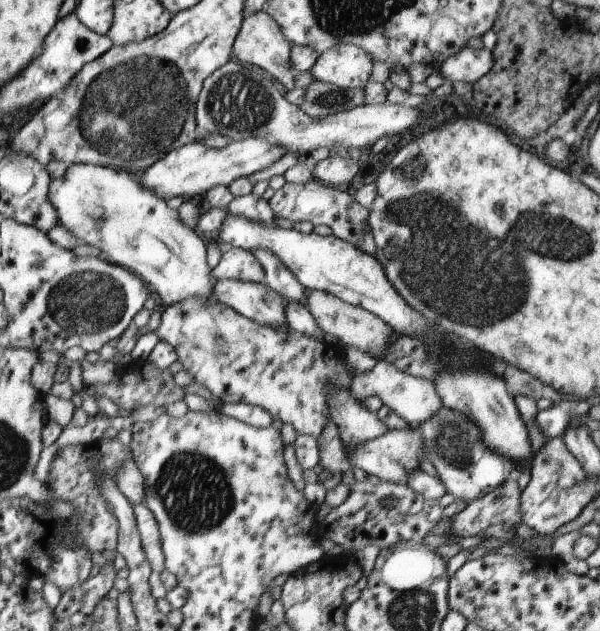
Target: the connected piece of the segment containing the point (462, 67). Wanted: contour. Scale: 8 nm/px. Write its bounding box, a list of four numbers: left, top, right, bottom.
[437,46,492,83]

